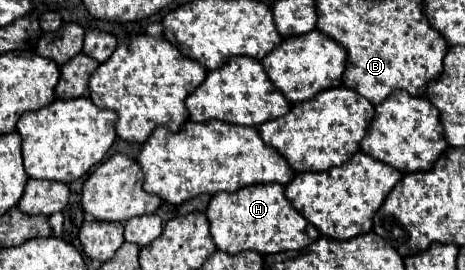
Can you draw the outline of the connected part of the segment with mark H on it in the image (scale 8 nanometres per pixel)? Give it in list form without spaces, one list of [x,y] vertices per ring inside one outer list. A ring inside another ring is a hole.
[[[251,184],[231,194],[215,194],[205,210],[205,216],[211,226],[213,242],[227,254],[239,254],[245,250],[255,250],[259,254],[303,250],[321,236],[319,230],[285,198],[283,184]]]

